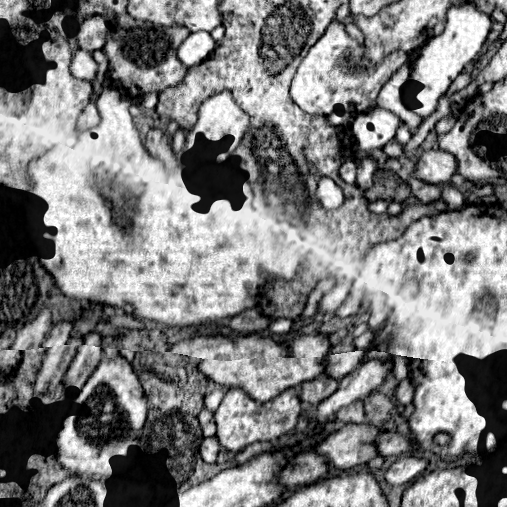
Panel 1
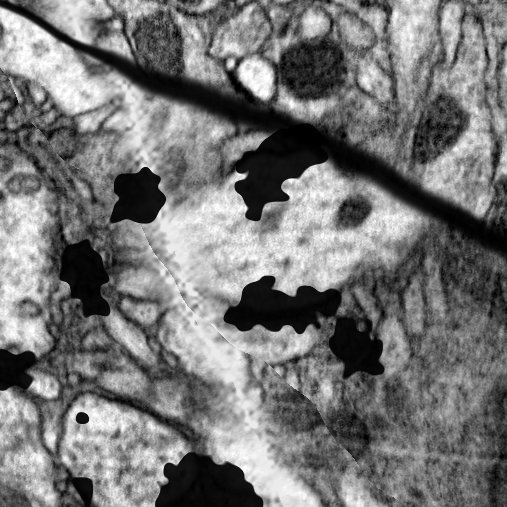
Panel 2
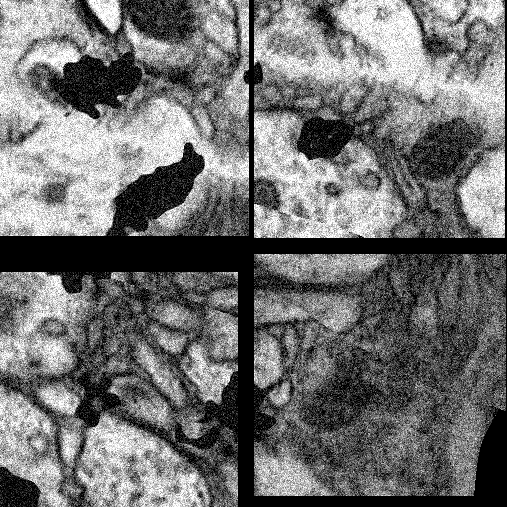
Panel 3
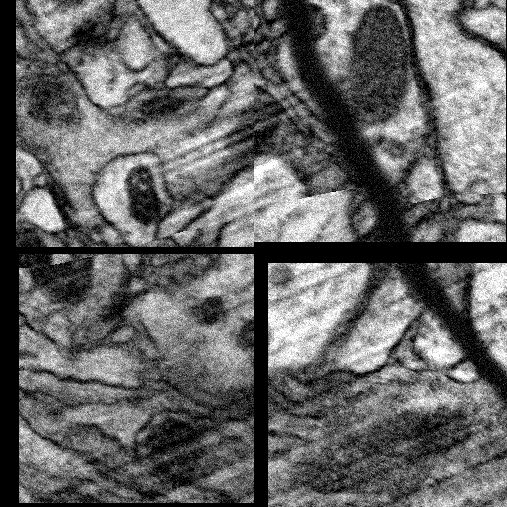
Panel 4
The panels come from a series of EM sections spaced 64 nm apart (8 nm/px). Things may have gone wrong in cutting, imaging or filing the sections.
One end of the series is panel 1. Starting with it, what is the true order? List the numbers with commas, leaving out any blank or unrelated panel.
1, 2, 3, 4

